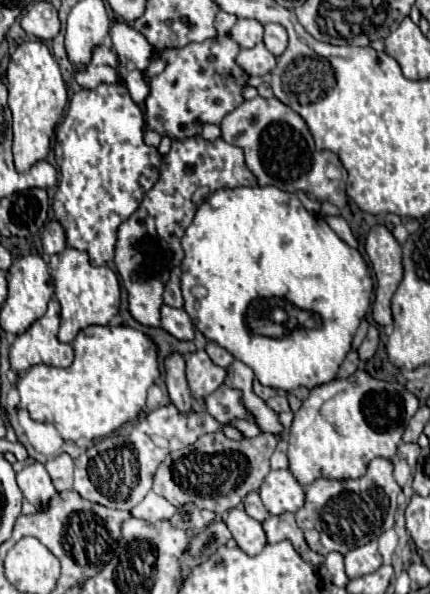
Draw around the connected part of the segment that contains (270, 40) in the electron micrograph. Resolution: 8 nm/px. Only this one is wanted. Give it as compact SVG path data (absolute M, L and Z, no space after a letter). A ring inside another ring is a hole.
M267 23L265 25L265 47L275 57L279 57L287 47L287 31L285 31L285 27L281 27L277 23Z

